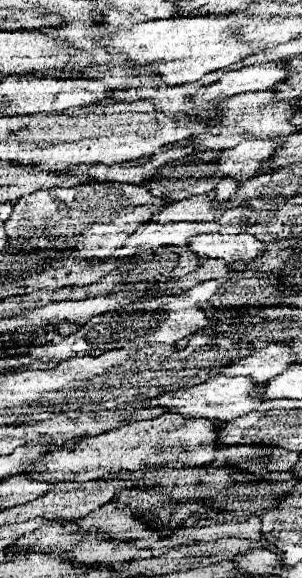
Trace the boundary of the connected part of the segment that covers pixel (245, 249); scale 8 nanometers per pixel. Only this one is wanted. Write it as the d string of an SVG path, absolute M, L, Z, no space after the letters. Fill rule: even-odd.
M240 233L240 235L196 235L188 241L188 249L194 251L198 257L220 257L226 263L234 263L238 259L252 261L264 253L266 243L254 235Z

